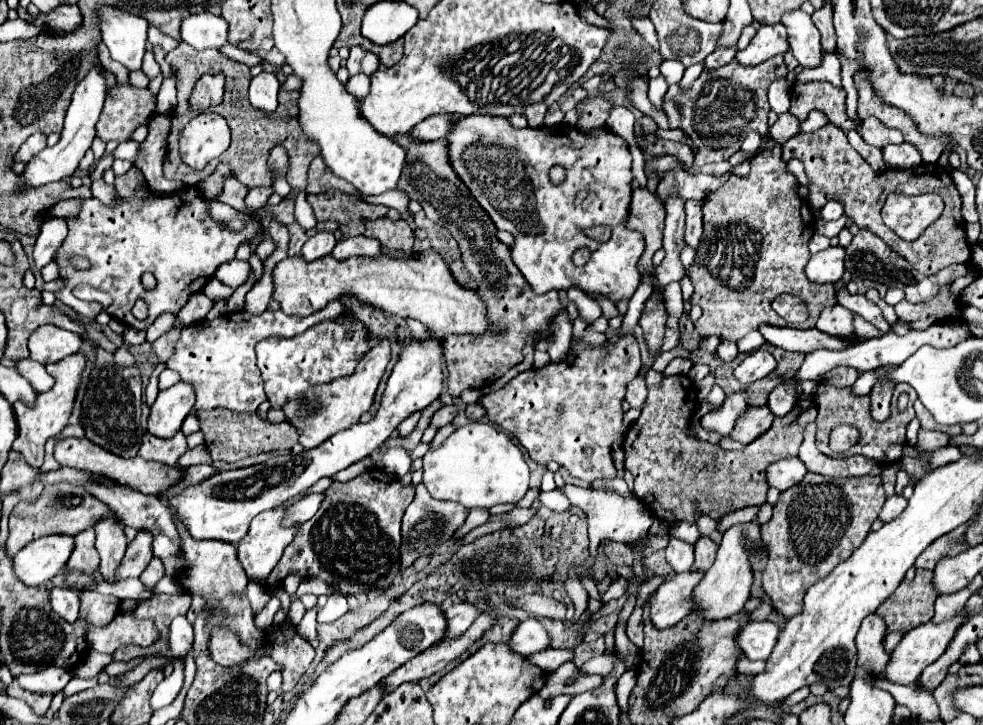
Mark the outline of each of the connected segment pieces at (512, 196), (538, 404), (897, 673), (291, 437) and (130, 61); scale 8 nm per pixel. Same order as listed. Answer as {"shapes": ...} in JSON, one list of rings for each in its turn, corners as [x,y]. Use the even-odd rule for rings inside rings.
{"shapes":[[[[471,114],[459,118],[455,128],[447,134],[449,140],[449,158],[459,174],[459,178],[467,184],[475,200],[481,208],[487,210],[491,220],[499,230],[509,230],[515,236],[515,244],[511,246],[513,262],[531,284],[533,292],[545,294],[549,290],[569,290],[581,288],[585,294],[599,300],[599,296],[609,298],[619,304],[629,300],[639,282],[639,260],[645,250],[645,238],[641,232],[627,230],[625,216],[631,200],[631,154],[627,142],[609,132],[607,128],[591,130],[589,134],[575,130],[575,126],[559,124],[559,126],[541,126],[541,128],[513,128],[507,118],[501,116],[483,116]],[[555,164],[563,164],[567,168],[567,178],[563,184],[553,186],[549,180],[549,168]],[[595,224],[605,224],[613,230],[611,238],[605,244],[591,240],[585,234],[585,228],[593,228]],[[587,246],[591,250],[591,258],[585,266],[575,266],[571,254]]],[[[625,334],[619,338],[619,342],[609,344],[609,354],[603,354],[601,348],[571,342],[571,352],[567,360],[557,364],[551,362],[539,370],[531,368],[521,372],[517,378],[509,382],[511,386],[505,384],[501,390],[483,396],[481,404],[487,410],[489,420],[499,428],[503,428],[505,432],[513,434],[537,464],[545,466],[547,462],[555,460],[563,468],[567,468],[569,474],[575,478],[587,482],[599,478],[611,480],[617,474],[611,460],[611,444],[623,440],[625,434],[621,400],[625,396],[625,386],[629,384],[629,380],[633,380],[633,376],[639,374],[639,368],[641,368],[641,352],[637,340],[631,334]]],[[[963,612],[953,620],[945,620],[945,622],[939,622],[939,624],[927,622],[923,626],[913,628],[911,632],[907,632],[903,636],[903,640],[897,644],[897,648],[891,652],[891,658],[889,658],[887,670],[885,670],[885,678],[893,684],[913,684],[921,676],[925,666],[933,664],[945,652],[945,648],[949,646],[951,638],[953,638],[953,634],[955,634],[955,630],[961,622],[963,622]]],[[[217,408],[213,412],[197,412],[201,422],[201,432],[205,434],[205,446],[211,454],[211,458],[223,460],[223,462],[237,462],[247,456],[255,456],[261,452],[271,450],[291,450],[297,440],[297,428],[293,424],[271,424],[267,420],[261,420],[257,414],[237,414],[231,410]]],[[[103,6],[99,16],[103,42],[109,48],[111,58],[121,62],[129,72],[141,70],[141,60],[147,52],[147,22],[111,6]]]]}

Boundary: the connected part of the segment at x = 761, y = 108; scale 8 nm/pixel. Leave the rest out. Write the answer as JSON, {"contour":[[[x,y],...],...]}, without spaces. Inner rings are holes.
{"contour":[[[775,56],[775,60],[765,60],[753,68],[745,68],[745,64],[737,64],[733,58],[721,68],[703,68],[701,76],[689,90],[681,92],[677,84],[669,86],[665,100],[677,106],[681,116],[681,130],[685,130],[699,146],[695,166],[727,160],[741,148],[741,142],[749,132],[759,132],[761,136],[769,134],[767,88],[773,80],[783,76],[787,76],[783,56]]]}

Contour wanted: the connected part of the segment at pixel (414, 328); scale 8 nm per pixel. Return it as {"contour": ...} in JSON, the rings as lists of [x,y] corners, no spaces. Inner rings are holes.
{"contour":[[[407,318],[407,326],[409,326],[409,330],[413,332],[413,336],[415,336],[417,340],[421,340],[421,338],[425,338],[425,336],[429,334],[429,328],[427,328],[423,322],[419,322],[419,320]]]}

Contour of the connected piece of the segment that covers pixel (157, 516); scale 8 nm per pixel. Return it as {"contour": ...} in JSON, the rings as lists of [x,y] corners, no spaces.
{"contour":[[[91,486],[87,488],[95,498],[105,502],[109,508],[115,510],[117,518],[125,526],[133,526],[135,530],[151,530],[153,532],[153,554],[163,560],[167,574],[177,574],[177,570],[183,568],[183,556],[179,550],[179,534],[175,530],[175,524],[169,516],[169,506],[163,504],[157,496],[145,496],[141,492],[135,492],[131,488],[105,488],[105,486]]]}

